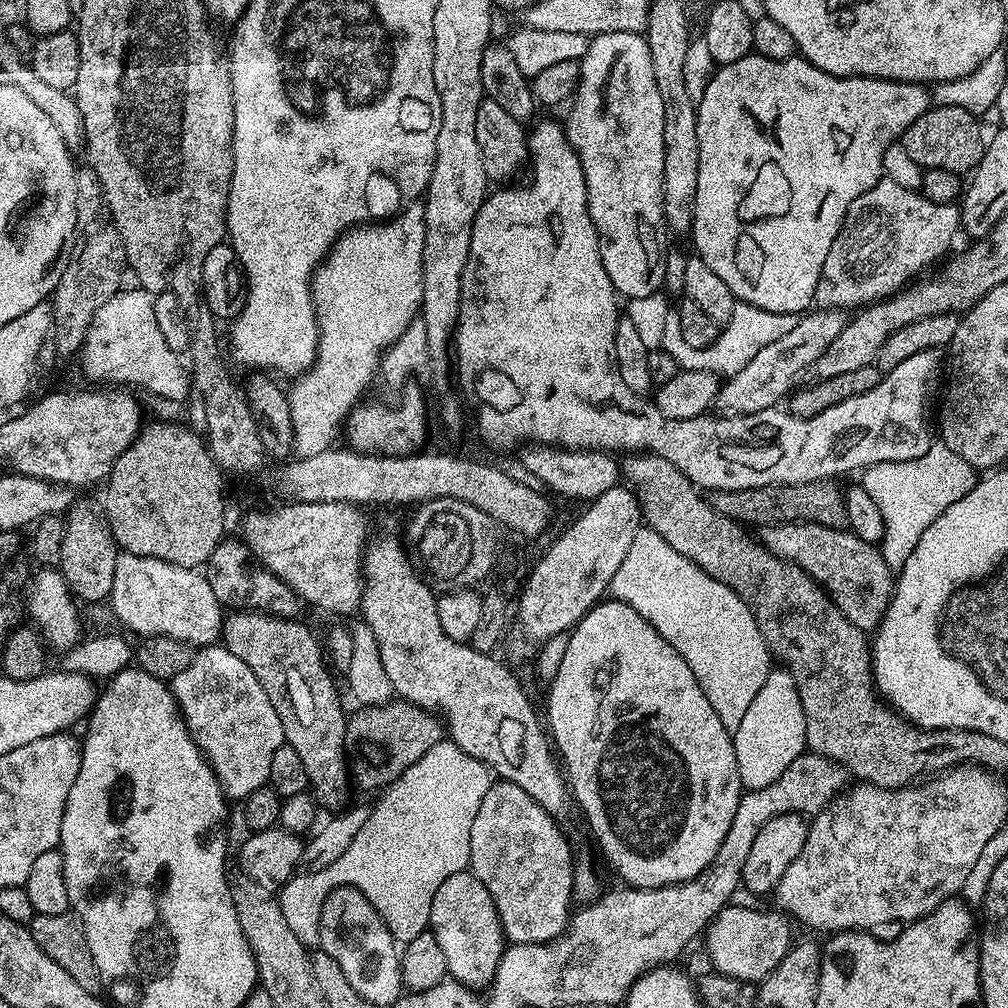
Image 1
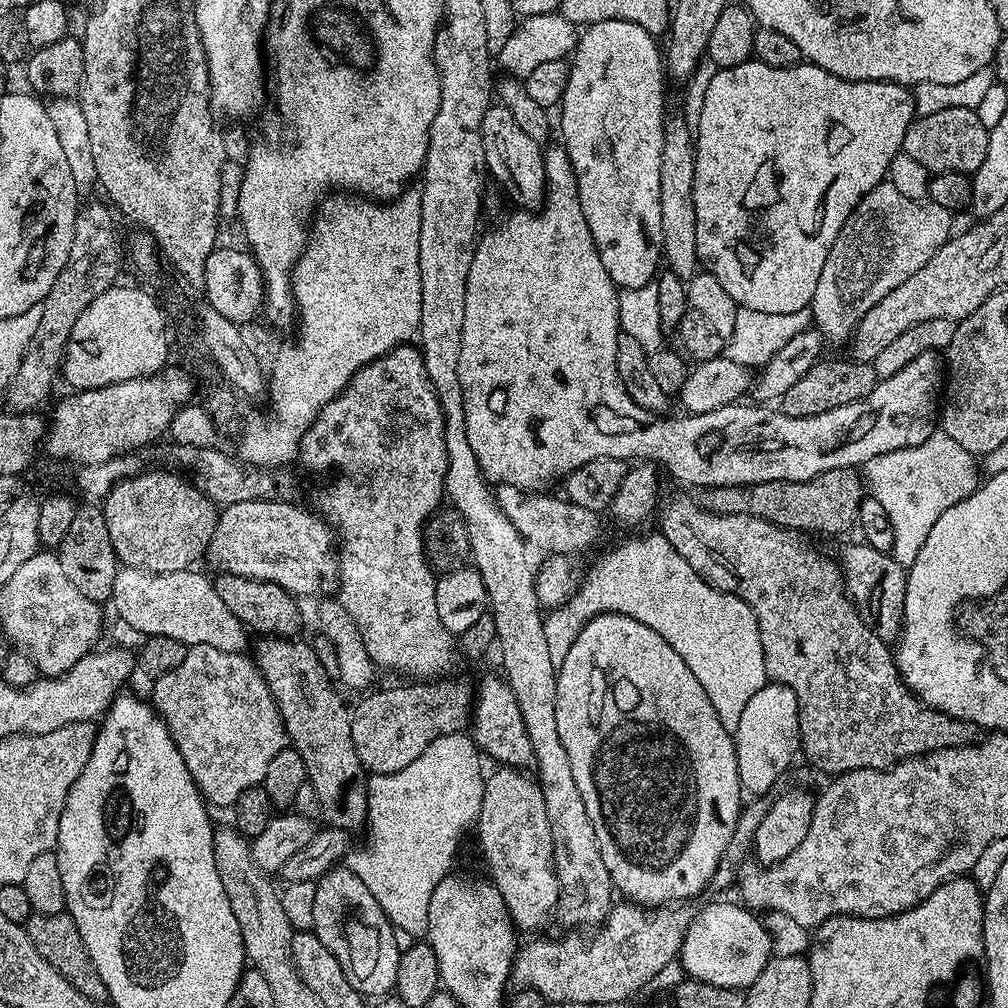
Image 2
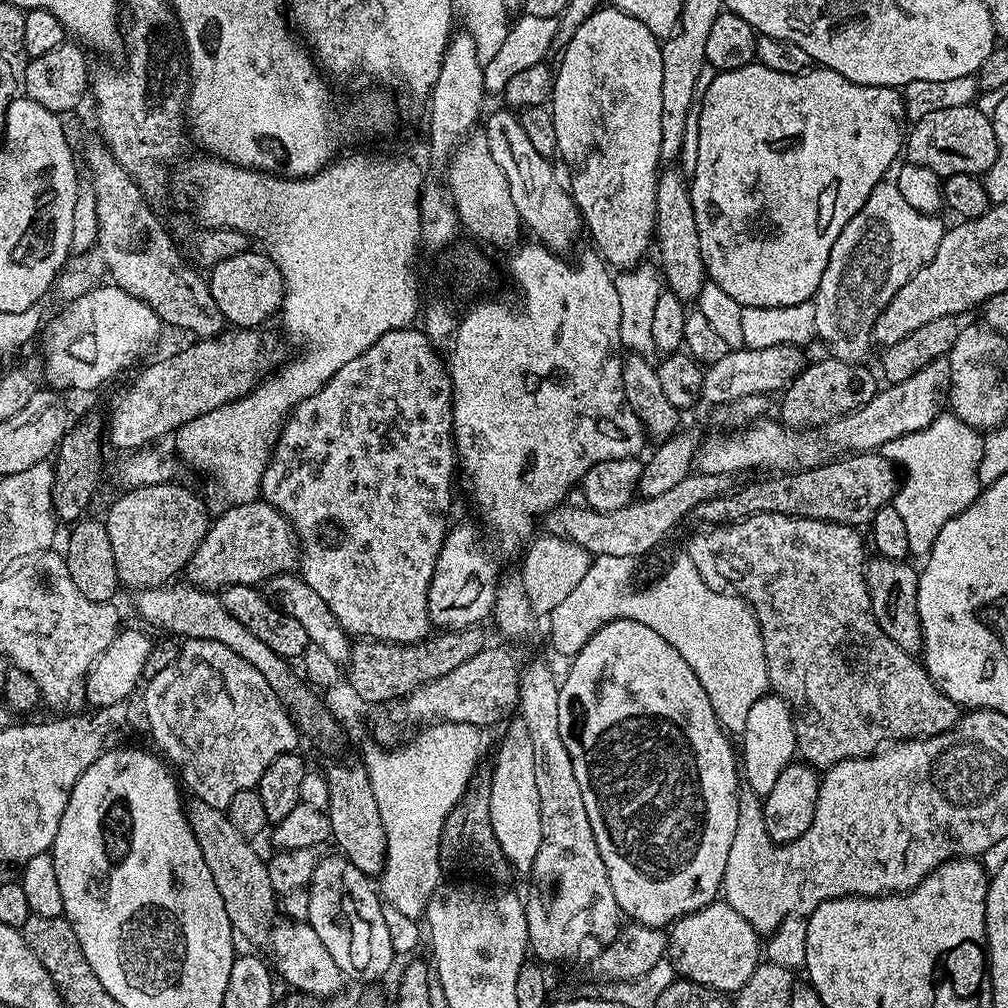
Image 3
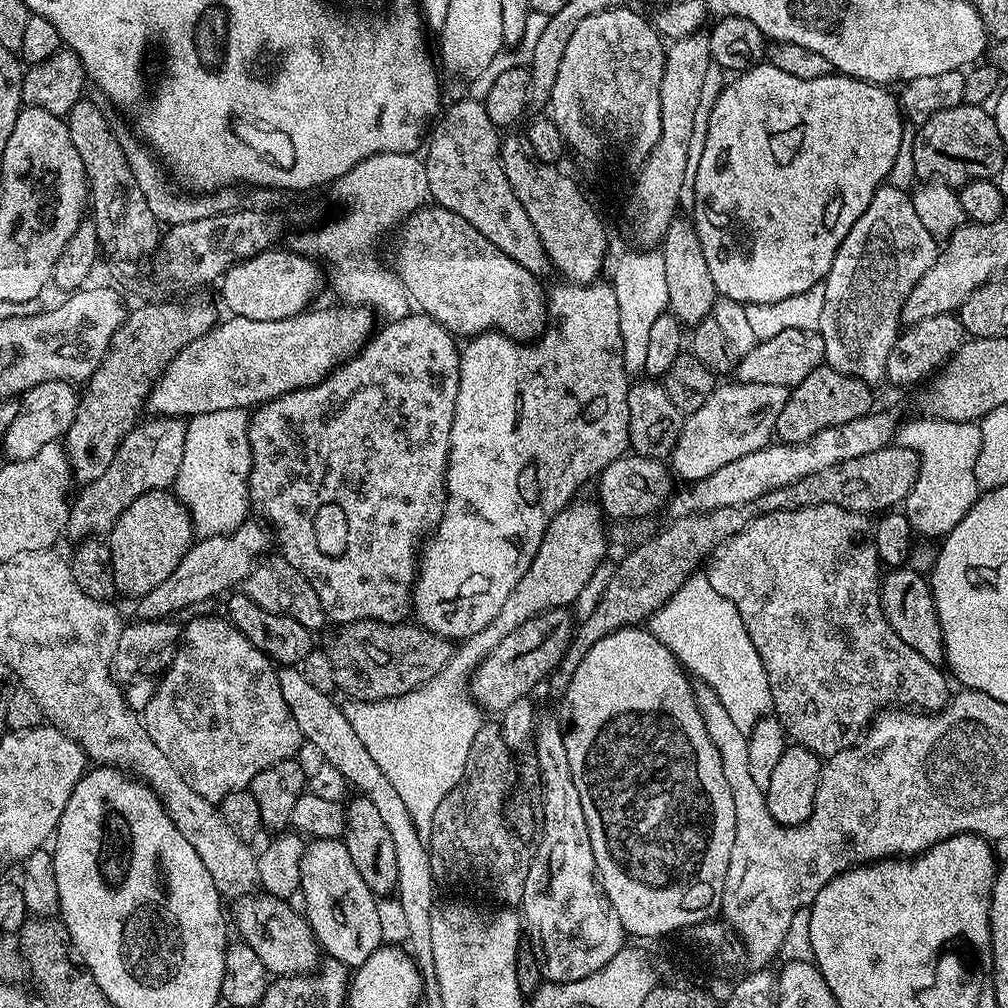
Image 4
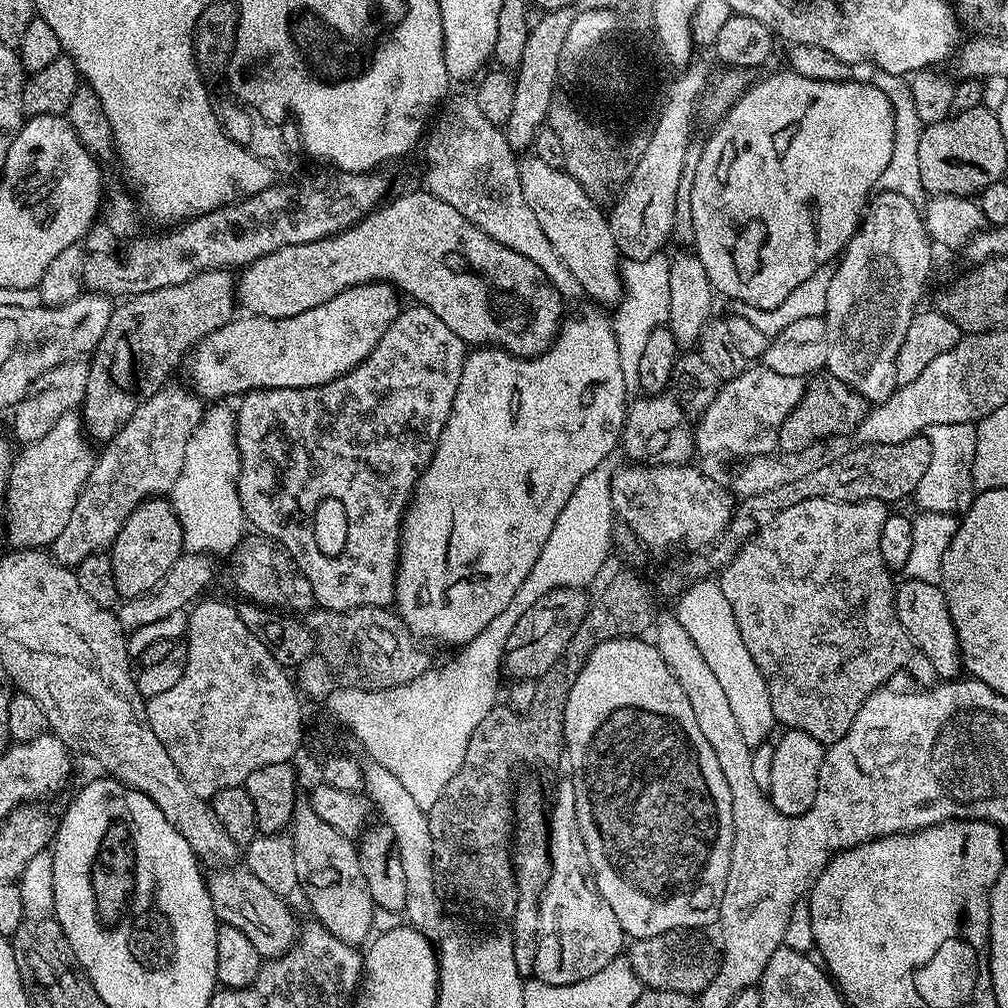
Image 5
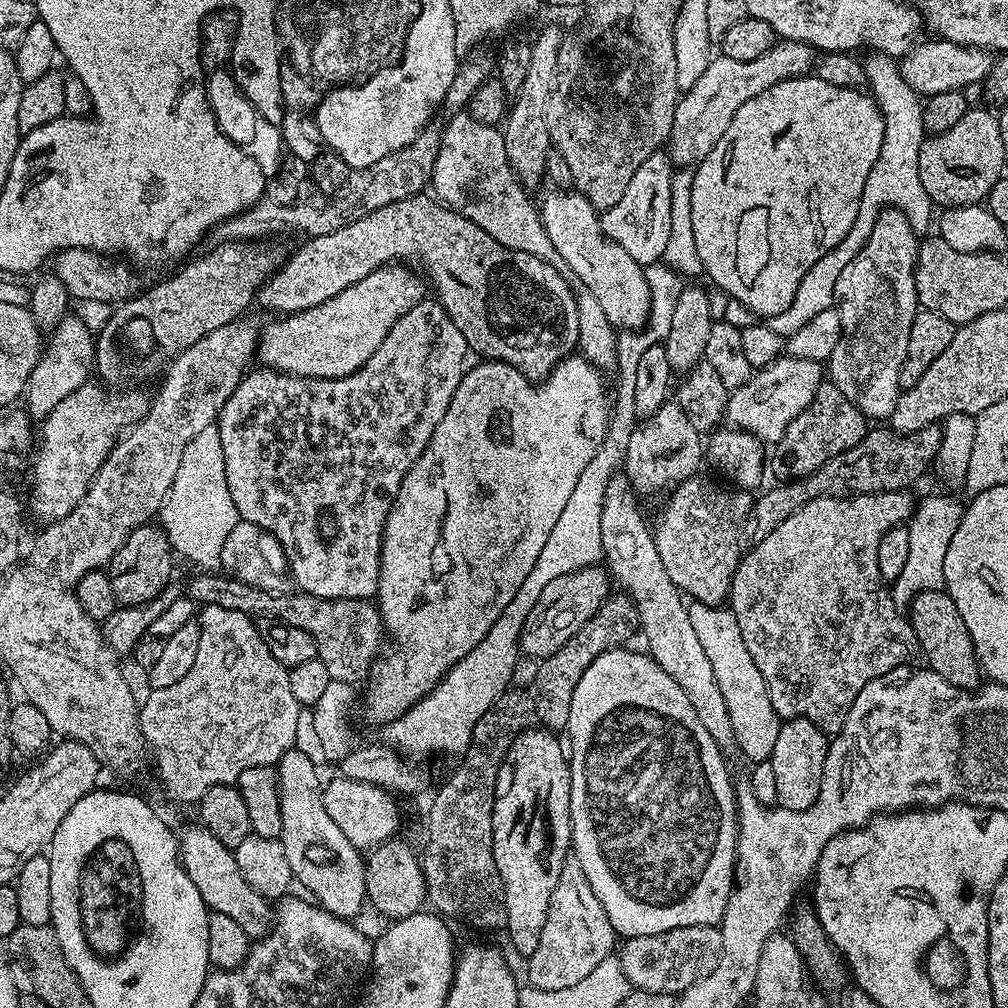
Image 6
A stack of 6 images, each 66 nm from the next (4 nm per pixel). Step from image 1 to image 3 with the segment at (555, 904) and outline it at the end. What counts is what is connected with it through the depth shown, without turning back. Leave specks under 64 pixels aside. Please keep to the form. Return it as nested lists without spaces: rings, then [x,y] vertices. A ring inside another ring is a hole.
[[[519,714],[513,715],[500,749],[496,752],[496,765],[492,768],[492,784],[487,787],[490,798],[490,826],[505,861],[518,871],[531,869],[538,846],[542,846],[542,814],[538,802],[538,785],[534,782],[534,750],[530,743],[530,730]]]

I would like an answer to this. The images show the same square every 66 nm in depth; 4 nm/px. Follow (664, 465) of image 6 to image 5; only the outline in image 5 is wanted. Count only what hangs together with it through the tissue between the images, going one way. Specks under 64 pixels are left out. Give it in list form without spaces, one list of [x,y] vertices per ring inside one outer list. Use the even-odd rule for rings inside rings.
[[[640,394],[624,414],[622,452],[640,466],[687,465],[694,456],[694,424],[671,394]]]

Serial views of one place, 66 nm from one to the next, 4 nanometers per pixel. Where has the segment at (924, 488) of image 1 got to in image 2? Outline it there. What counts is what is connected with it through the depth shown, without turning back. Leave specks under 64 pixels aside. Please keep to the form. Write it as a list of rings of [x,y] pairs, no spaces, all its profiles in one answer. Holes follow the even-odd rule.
[[[943,430],[933,432],[930,438],[926,438],[926,442],[918,446],[890,450],[890,454],[878,454],[878,458],[870,458],[866,466],[866,484],[870,495],[882,502],[882,507],[890,517],[890,524],[894,526],[894,546],[890,555],[905,566],[910,566],[914,558],[918,558],[918,550],[922,550],[926,534],[930,534],[934,522],[938,522],[938,518],[942,518],[942,514],[946,514],[946,510],[950,510],[954,502],[962,502],[962,498],[974,494],[974,490],[980,487],[981,483],[982,472],[978,467],[977,457],[958,446],[958,442],[954,442],[954,438]]]

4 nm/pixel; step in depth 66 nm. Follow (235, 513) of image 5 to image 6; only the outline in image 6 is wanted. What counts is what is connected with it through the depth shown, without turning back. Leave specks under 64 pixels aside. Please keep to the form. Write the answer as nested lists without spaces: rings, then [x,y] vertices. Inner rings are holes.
[[[215,427],[202,430],[182,450],[182,463],[174,474],[174,486],[170,486],[164,507],[158,513],[159,523],[168,535],[168,541],[200,570],[216,570],[221,567],[220,555],[226,538],[240,519],[226,486],[226,466],[222,454],[220,433]]]

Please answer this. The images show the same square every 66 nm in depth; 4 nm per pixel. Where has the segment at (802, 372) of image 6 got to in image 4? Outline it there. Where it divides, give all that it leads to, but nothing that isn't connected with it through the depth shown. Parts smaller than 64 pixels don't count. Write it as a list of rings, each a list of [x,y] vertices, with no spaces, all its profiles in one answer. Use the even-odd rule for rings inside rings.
[[[766,382],[731,383],[721,383],[713,388],[710,398],[706,398],[706,402],[702,402],[702,406],[698,406],[696,412],[687,413],[680,437],[673,446],[670,457],[671,471],[677,477],[682,476],[686,482],[706,478],[714,474],[714,470],[726,466],[726,462],[734,462],[734,458],[742,458],[742,454],[754,454],[754,450],[762,450],[766,445],[773,443],[776,419],[778,414],[782,414],[782,406],[786,406],[789,389],[772,386]]]

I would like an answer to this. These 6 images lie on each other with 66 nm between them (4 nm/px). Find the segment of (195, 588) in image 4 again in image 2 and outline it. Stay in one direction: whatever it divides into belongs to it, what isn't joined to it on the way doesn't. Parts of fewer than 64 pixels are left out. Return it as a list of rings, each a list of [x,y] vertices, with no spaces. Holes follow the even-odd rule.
[[[273,498],[271,500],[251,500],[250,502],[234,502],[233,504],[229,504],[227,506],[221,507],[218,512],[218,519],[216,521],[216,529],[214,530],[214,538],[210,538],[210,546],[208,547],[208,551],[206,553],[206,564],[209,564],[212,568],[217,568],[215,571],[217,573],[223,574],[225,572],[229,572],[230,574],[238,574],[242,578],[254,578],[255,580],[265,580],[266,582],[274,582],[278,586],[282,586],[286,589],[286,591],[292,593],[293,596],[299,598],[304,596],[319,596],[321,593],[328,594],[334,585],[337,583],[338,580],[338,544],[337,541],[334,539],[334,532],[333,529],[330,527],[327,520],[324,519],[323,516],[317,514],[315,511],[307,512],[304,508],[299,508],[298,505],[292,504],[296,502],[289,502],[287,499],[284,498]]]

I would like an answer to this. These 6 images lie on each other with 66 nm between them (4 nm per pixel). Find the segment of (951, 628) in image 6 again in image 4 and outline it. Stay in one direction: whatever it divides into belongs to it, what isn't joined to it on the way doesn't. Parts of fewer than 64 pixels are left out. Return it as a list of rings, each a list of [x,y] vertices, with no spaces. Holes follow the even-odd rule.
[[[911,566],[889,571],[880,581],[880,605],[886,614],[886,622],[890,622],[894,634],[898,634],[906,646],[918,650],[918,654],[931,664],[939,665],[944,660],[944,639],[936,617],[932,586],[921,573]]]

